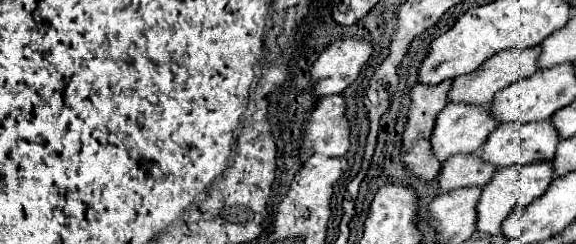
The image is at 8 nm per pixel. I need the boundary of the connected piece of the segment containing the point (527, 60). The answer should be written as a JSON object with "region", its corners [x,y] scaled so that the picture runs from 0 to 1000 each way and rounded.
{"region":[[[925,193],[925,201],[884,201],[884,209],[870,209],[863,225],[856,225],[849,250],[842,250],[832,283],[825,283],[821,299],[807,307],[807,316],[793,316],[786,324],[786,348],[776,381],[776,414],[783,422],[818,422],[818,430],[845,430],[856,389],[863,373],[870,373],[873,357],[901,332],[901,324],[911,324],[918,307],[925,307],[932,291],[929,275],[929,250],[936,234],[939,201],[936,193]]]}

